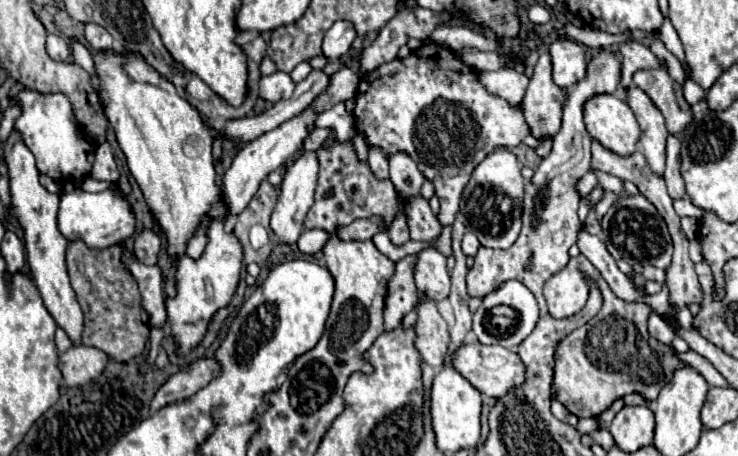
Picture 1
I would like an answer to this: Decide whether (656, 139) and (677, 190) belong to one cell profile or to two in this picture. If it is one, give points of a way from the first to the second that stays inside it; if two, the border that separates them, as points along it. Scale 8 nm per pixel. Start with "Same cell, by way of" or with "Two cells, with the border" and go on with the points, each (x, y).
Two cells, with the border (663, 178), (667, 158), (666, 146), (669, 135)

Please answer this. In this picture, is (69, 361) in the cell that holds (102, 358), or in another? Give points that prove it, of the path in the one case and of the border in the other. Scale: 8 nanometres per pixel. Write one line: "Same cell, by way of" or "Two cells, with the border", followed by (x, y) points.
Same cell, by way of (85, 354)

